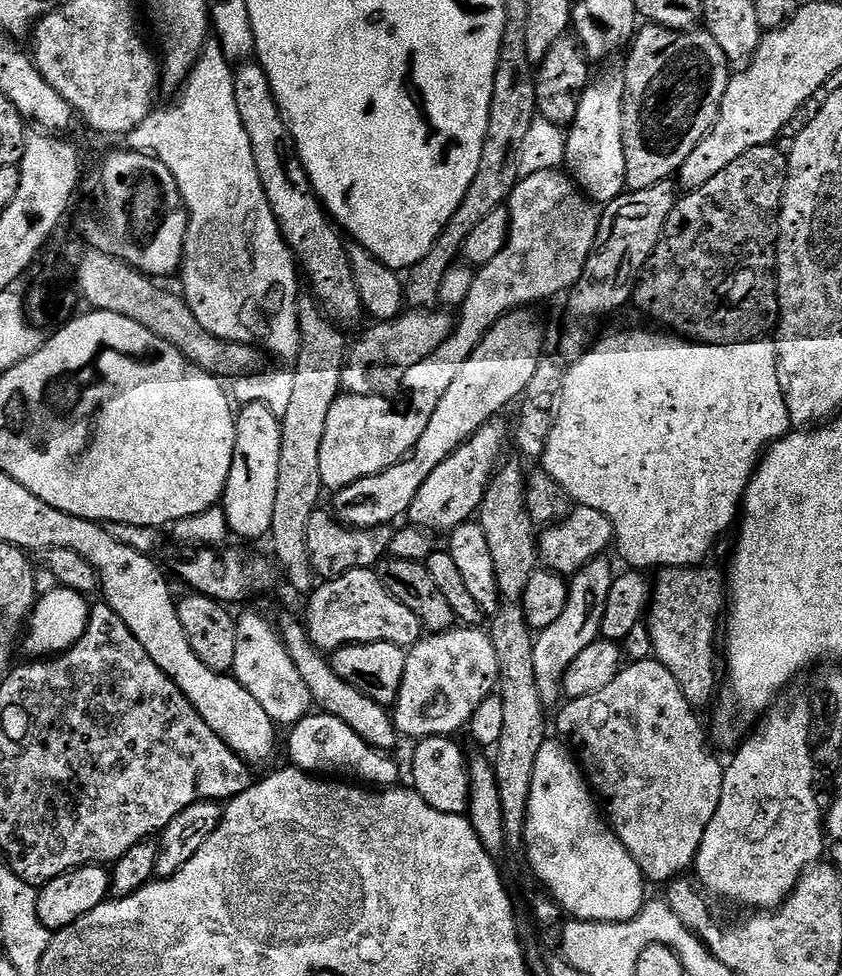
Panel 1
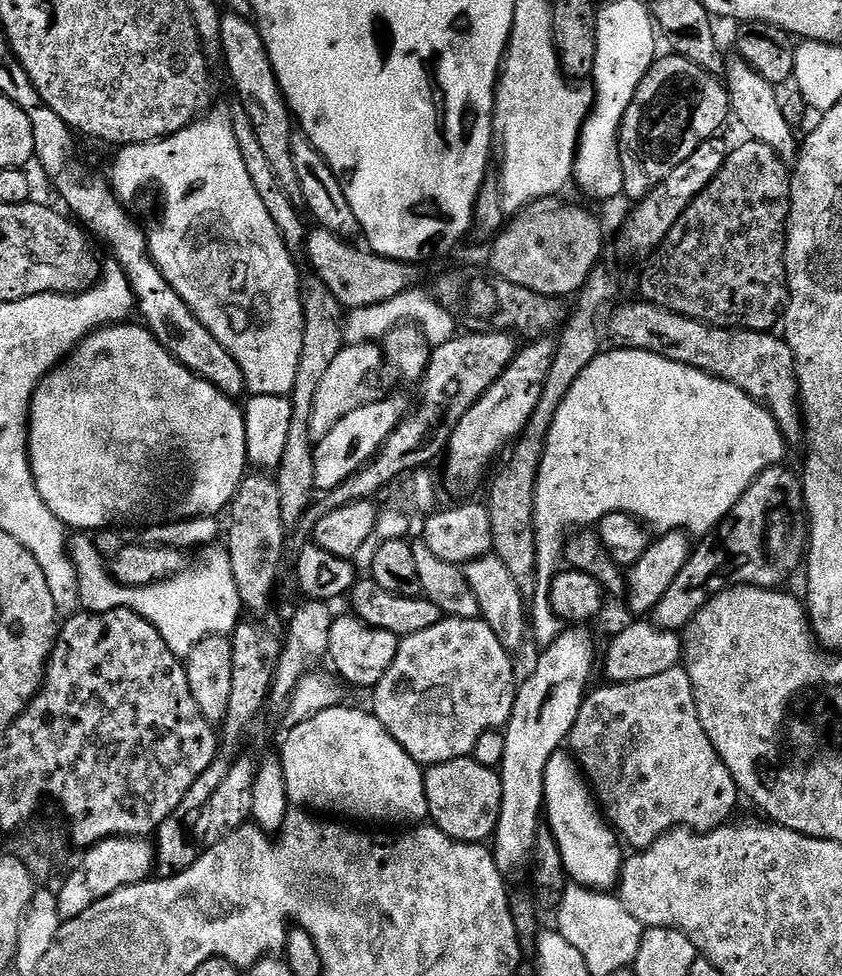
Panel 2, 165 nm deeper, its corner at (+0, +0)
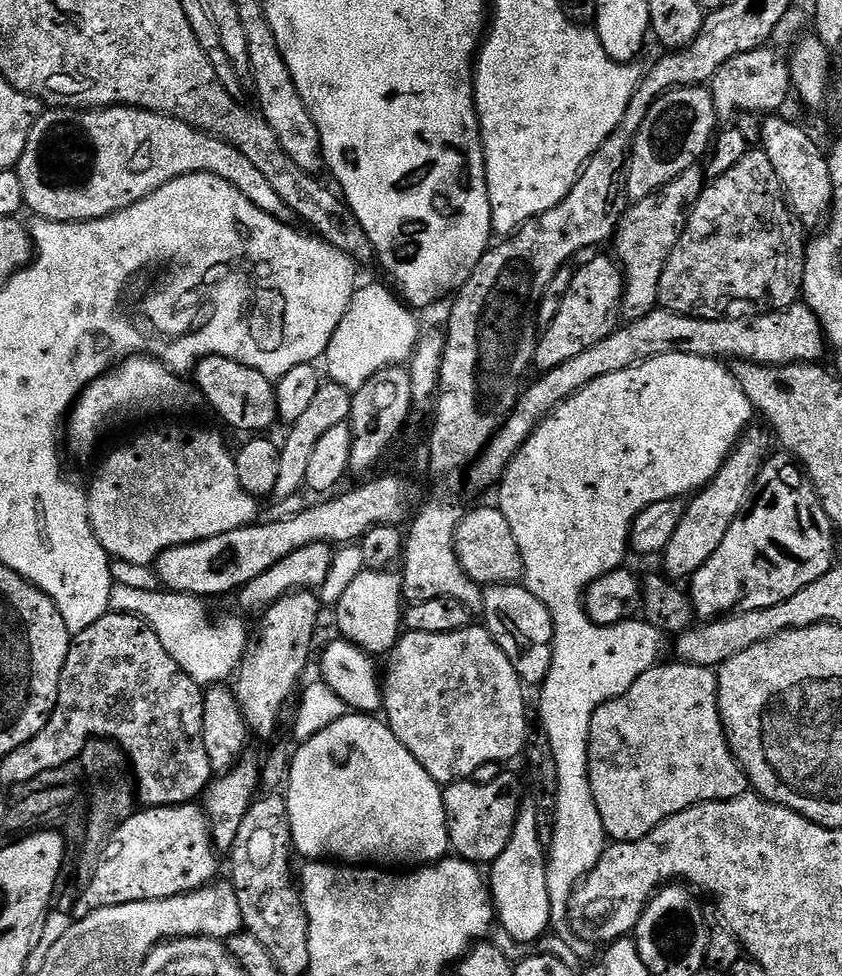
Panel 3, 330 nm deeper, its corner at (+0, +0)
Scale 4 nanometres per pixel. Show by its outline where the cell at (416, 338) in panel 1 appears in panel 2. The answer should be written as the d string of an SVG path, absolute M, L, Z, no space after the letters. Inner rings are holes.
M375 343L349 344L330 362L326 369L326 375L322 377L322 383L318 386L318 394L314 394L314 406L312 407L312 434L319 438L330 434L330 430L346 414L350 414L362 404L370 404L377 399L378 392L372 383L380 376L380 371L385 371L386 361L381 349Z

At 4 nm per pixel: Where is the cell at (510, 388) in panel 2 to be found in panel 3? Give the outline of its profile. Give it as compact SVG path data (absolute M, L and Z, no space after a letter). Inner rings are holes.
M611 255L608 256L596 256L573 271L570 290L566 290L562 306L558 306L556 313L549 319L552 321L548 329L539 333L534 361L537 369L562 366L562 362L570 362L570 358L582 354L582 350L590 350L590 346L602 342L602 338L616 331L622 320L624 274L619 263Z

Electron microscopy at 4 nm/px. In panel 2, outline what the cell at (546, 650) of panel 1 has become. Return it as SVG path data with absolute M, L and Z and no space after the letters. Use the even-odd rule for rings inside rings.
M572 626L561 631L541 652L528 677L516 689L514 710L510 714L504 733L504 757L498 769L502 782L502 810L498 818L494 837L494 855L498 870L505 874L520 872L529 867L532 858L532 847L536 832L542 823L544 812L544 779L546 778L546 762L554 753L565 747L572 735L572 727L578 718L578 710L584 705L584 698L589 691L588 679L592 676L592 662L597 661L596 644L592 641L589 629L584 626Z

